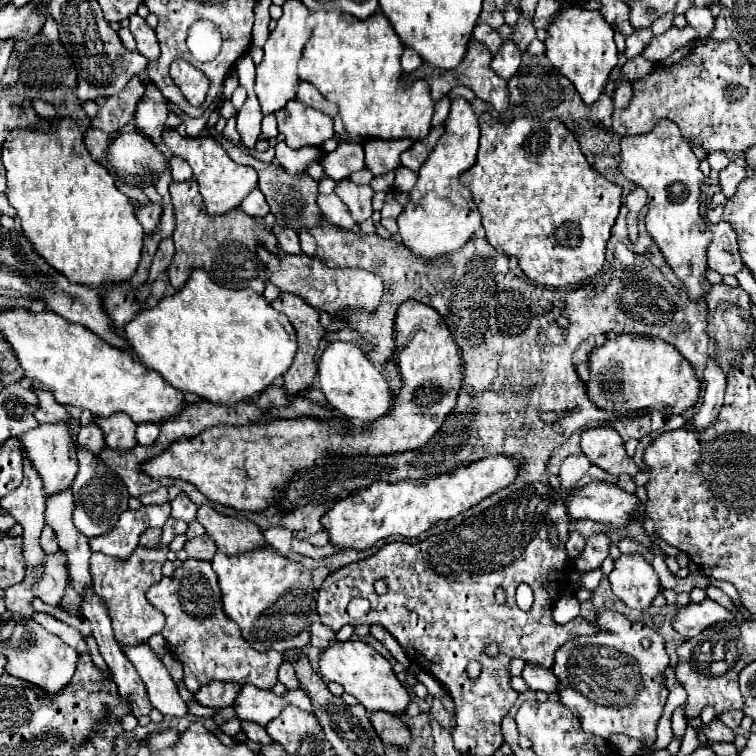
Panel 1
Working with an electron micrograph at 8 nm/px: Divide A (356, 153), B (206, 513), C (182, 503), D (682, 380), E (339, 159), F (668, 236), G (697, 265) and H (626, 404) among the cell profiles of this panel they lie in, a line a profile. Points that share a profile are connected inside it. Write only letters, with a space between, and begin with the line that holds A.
A E
B
C
D H
F G

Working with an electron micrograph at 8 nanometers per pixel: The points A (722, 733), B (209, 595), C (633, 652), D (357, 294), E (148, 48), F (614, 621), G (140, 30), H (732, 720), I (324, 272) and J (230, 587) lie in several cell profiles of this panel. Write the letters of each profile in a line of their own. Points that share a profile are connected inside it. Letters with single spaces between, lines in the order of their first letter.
A
B
C F
D I
E G
H
J

